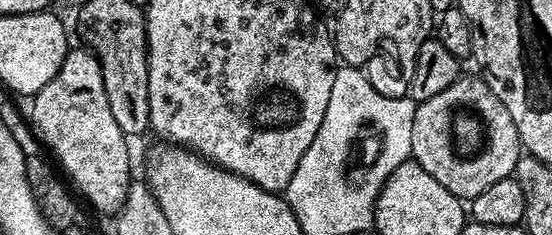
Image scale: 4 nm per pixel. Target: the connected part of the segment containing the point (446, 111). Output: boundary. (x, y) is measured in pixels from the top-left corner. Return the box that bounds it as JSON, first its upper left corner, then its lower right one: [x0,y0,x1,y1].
[412,75,522,197]

